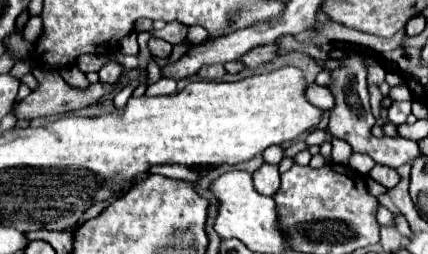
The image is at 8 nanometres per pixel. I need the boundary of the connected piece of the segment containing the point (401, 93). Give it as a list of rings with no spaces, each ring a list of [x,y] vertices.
[[[405,83],[400,86],[392,87],[388,97],[393,101],[412,101],[412,95]]]

